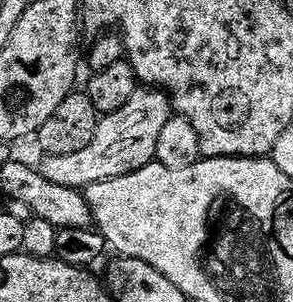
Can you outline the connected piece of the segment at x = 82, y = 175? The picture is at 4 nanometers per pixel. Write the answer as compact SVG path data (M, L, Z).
M161 88L136 89L132 92L132 96L128 96L128 100L123 106L116 108L116 112L99 117L96 132L92 136L92 140L88 140L88 144L84 144L84 148L80 148L76 152L45 155L41 159L43 162L40 163L40 171L44 177L55 184L77 188L85 188L88 184L96 184L100 180L108 180L112 176L124 176L144 164L155 161L160 128L164 127L165 122L168 121L171 115L172 105L165 90Z

